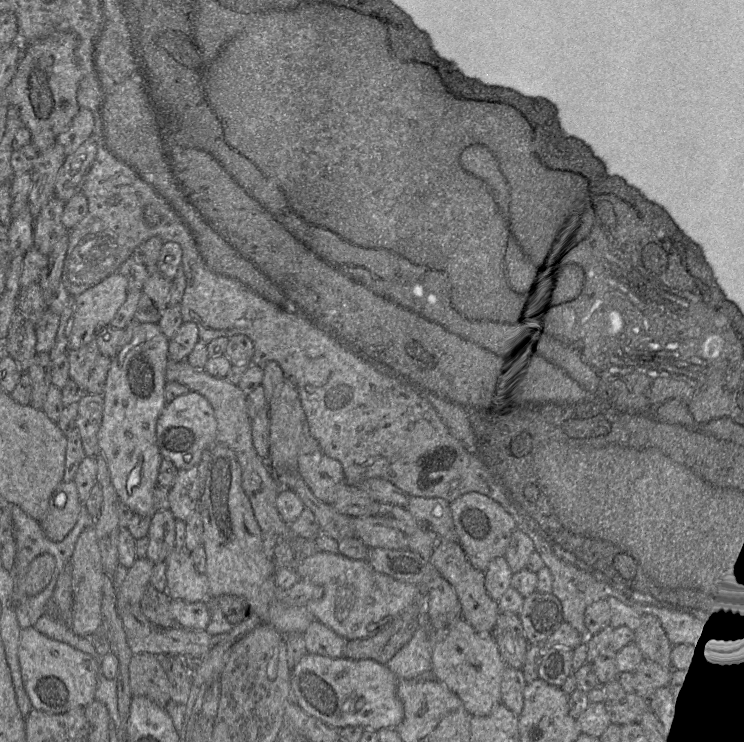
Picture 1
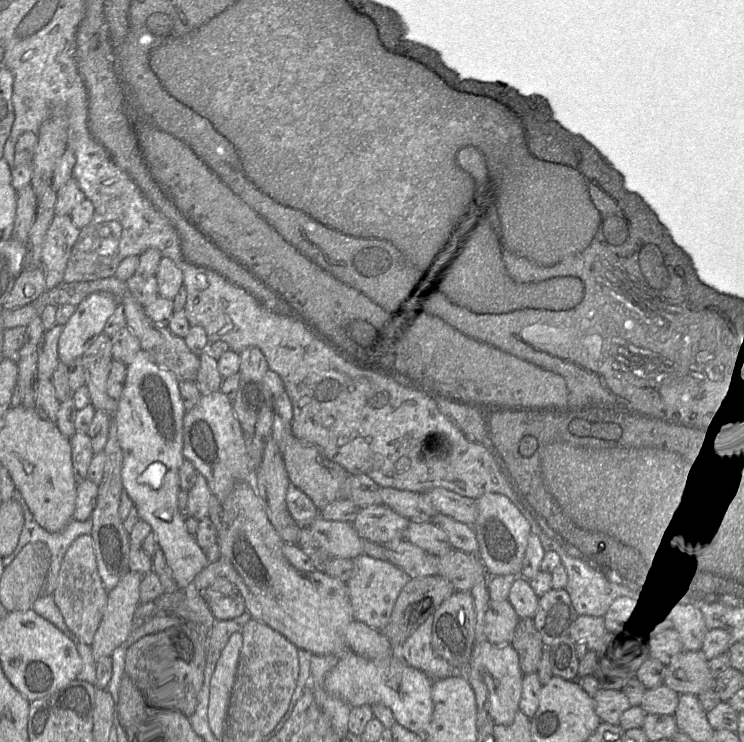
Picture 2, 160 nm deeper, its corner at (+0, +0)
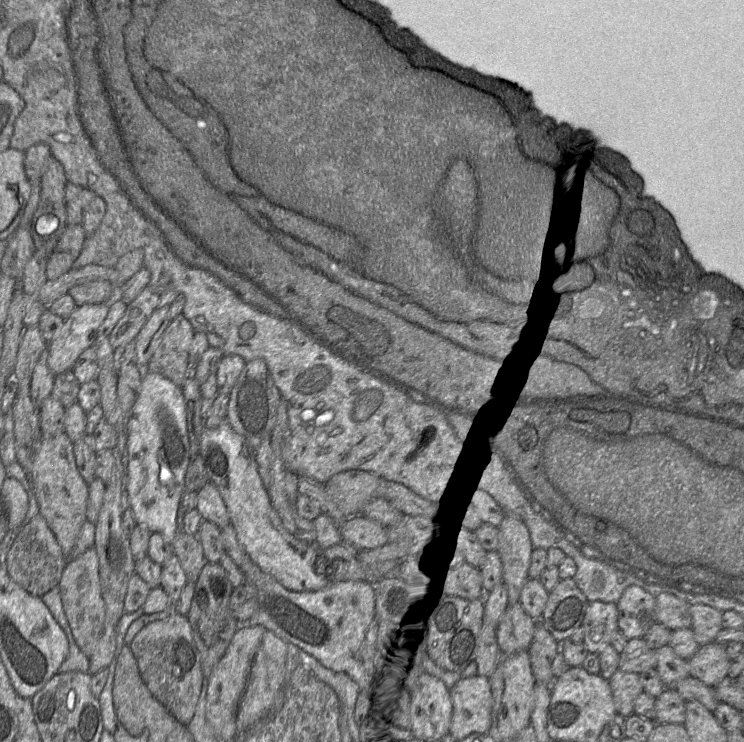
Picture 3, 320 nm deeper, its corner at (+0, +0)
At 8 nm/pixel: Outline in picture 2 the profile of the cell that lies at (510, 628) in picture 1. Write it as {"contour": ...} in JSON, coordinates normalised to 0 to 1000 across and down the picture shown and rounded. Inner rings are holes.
{"contour":[[[715,834],[698,836],[685,868],[696,881],[703,907],[720,907],[734,872]]]}

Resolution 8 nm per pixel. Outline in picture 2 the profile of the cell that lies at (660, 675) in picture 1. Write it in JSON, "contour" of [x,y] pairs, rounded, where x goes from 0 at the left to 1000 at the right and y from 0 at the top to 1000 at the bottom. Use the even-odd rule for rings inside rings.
{"contour":[[[942,877],[907,881],[891,899],[891,920],[911,935],[934,938],[960,927],[960,914]]]}

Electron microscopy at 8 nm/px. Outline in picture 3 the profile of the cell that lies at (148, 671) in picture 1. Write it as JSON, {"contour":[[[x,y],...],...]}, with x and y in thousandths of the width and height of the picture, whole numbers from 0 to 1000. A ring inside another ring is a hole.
{"contour":[[[231,826],[223,836],[198,841],[180,858],[175,875],[202,934],[239,973],[254,976],[270,933],[273,908],[270,881],[251,832]]]}

